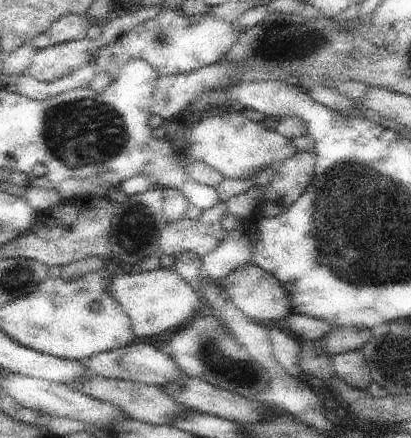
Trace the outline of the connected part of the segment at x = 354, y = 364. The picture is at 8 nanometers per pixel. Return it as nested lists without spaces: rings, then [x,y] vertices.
[[[351,350],[333,358],[334,370],[350,386],[366,390],[373,382],[362,350]]]

